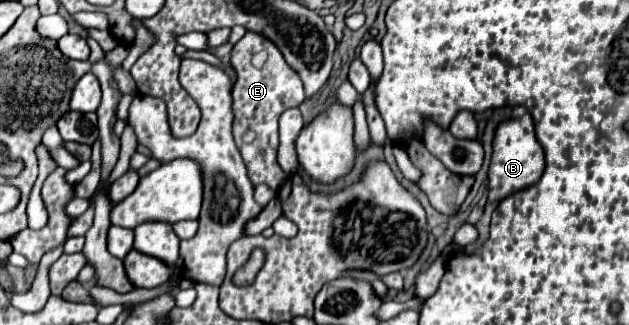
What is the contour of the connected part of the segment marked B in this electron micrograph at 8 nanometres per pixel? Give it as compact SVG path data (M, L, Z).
M526 113L520 119L510 119L502 123L494 135L494 155L492 155L490 173L488 173L488 179L490 179L488 203L502 201L514 195L516 191L522 191L534 185L542 177L542 173L544 173L544 149L536 139L532 117Z

